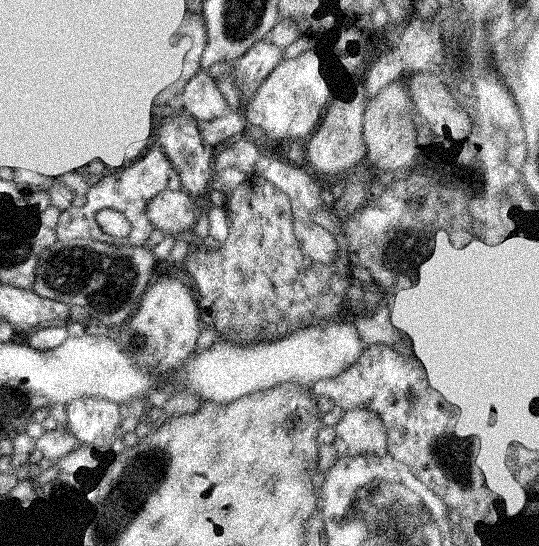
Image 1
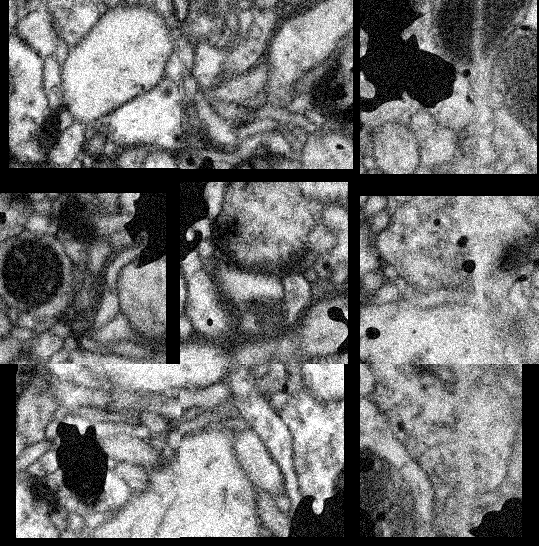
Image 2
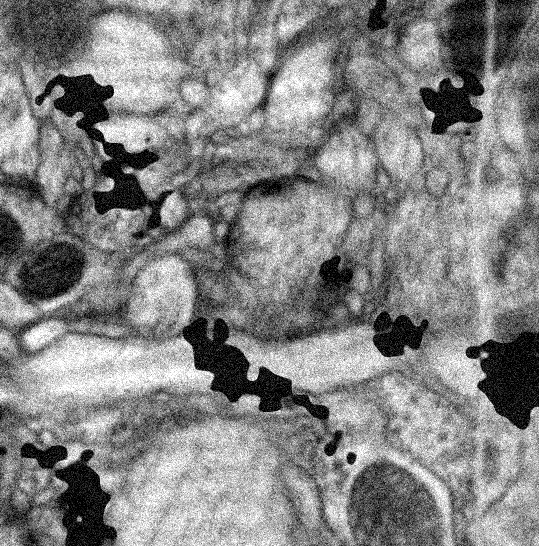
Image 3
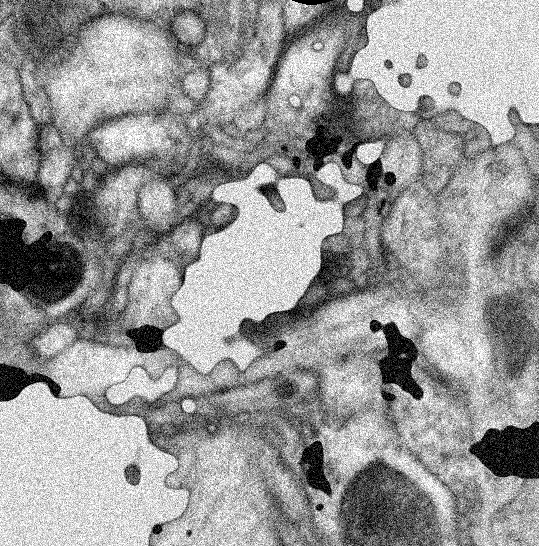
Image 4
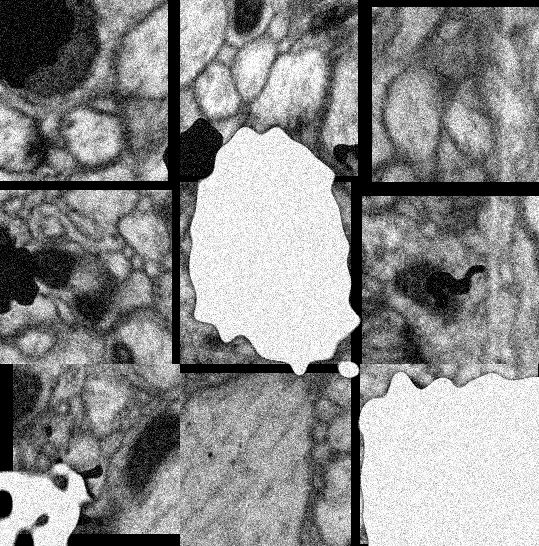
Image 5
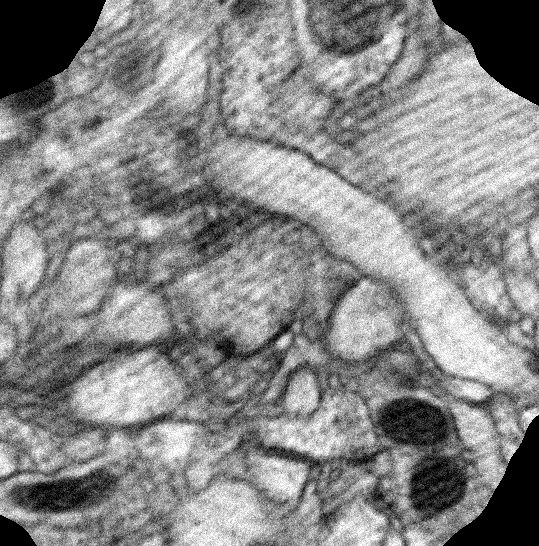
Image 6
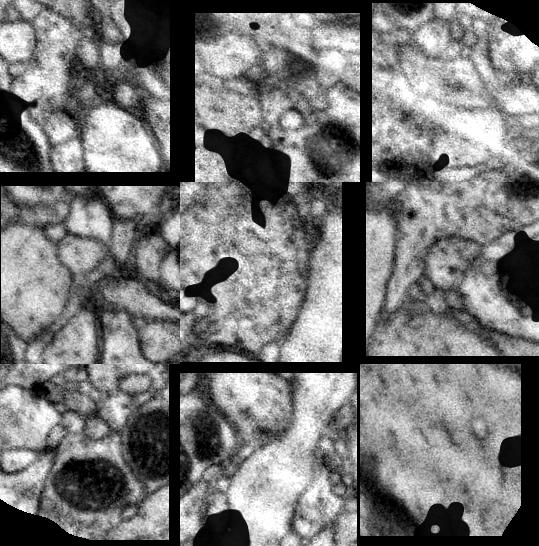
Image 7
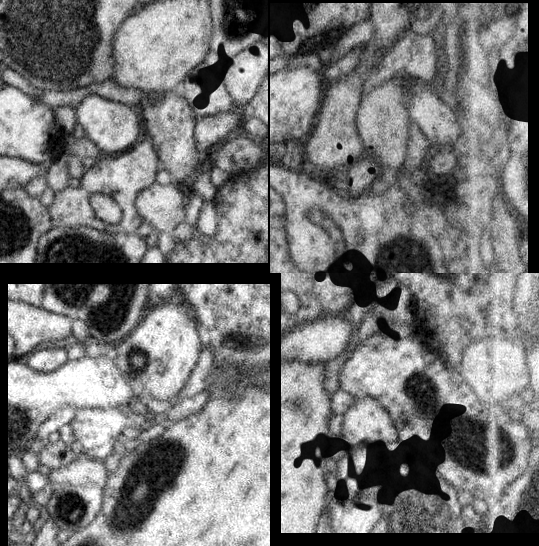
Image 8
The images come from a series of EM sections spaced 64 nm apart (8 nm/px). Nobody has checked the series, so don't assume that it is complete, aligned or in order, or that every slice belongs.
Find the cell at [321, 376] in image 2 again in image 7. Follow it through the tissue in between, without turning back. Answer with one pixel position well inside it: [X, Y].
[445, 263]

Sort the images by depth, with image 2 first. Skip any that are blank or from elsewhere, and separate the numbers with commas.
2, 4, 3, 6, 7, 1, 8, 5

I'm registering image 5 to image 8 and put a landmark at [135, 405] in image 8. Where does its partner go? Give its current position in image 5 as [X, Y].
[140, 382]

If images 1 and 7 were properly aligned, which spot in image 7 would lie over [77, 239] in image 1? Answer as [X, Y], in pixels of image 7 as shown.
[130, 418]

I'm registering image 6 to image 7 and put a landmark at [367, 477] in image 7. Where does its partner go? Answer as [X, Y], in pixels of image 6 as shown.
[496, 207]

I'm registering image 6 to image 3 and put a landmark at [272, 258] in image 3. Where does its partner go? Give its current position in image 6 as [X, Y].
[263, 290]

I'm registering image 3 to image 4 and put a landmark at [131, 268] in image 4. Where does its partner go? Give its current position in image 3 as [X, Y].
[136, 262]

